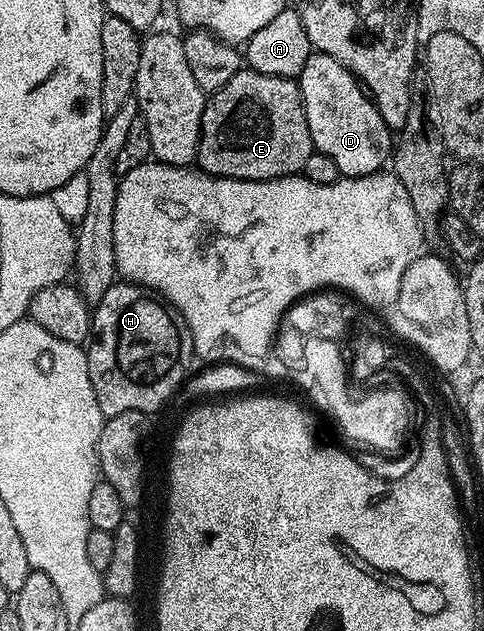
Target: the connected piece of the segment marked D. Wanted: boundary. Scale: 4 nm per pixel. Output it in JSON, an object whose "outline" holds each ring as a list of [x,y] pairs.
{"outline":[[[313,52],[312,57],[306,59],[306,67],[302,67],[298,84],[315,152],[330,155],[345,177],[378,173],[389,164],[394,153],[393,130],[382,119],[364,86],[338,59]]]}

